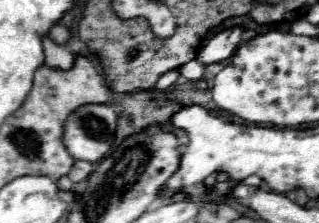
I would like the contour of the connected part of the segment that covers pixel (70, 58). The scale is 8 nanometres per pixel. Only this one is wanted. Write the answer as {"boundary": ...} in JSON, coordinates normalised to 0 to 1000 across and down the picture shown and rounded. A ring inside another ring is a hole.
{"boundary":[[[150,157],[132,175],[138,202],[138,256],[150,300],[182,300],[182,309],[219,309],[232,283],[232,238],[213,229],[201,202],[169,193]]]}

